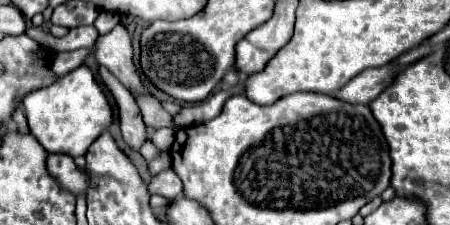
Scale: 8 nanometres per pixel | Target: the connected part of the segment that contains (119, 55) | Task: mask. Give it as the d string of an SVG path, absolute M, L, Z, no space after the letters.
M124 27L112 29L108 35L98 37L94 53L96 53L98 63L104 65L134 97L150 95L136 71L132 41Z

